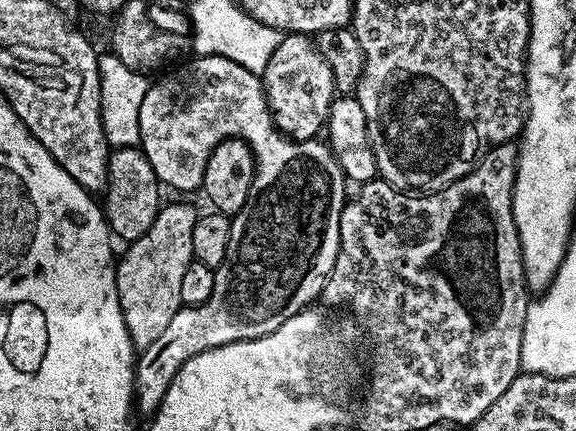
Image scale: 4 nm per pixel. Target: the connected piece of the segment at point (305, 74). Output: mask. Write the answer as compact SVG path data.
M287 33L274 50L261 74L267 107L276 129L288 139L316 138L318 129L326 124L331 103L337 97L333 69L321 57L310 35Z

